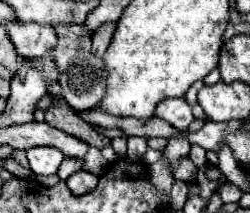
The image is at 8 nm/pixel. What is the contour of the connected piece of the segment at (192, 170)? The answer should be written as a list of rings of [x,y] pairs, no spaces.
[[[182,157],[173,171],[176,180],[190,182],[192,177],[197,173],[197,168],[189,157]]]

